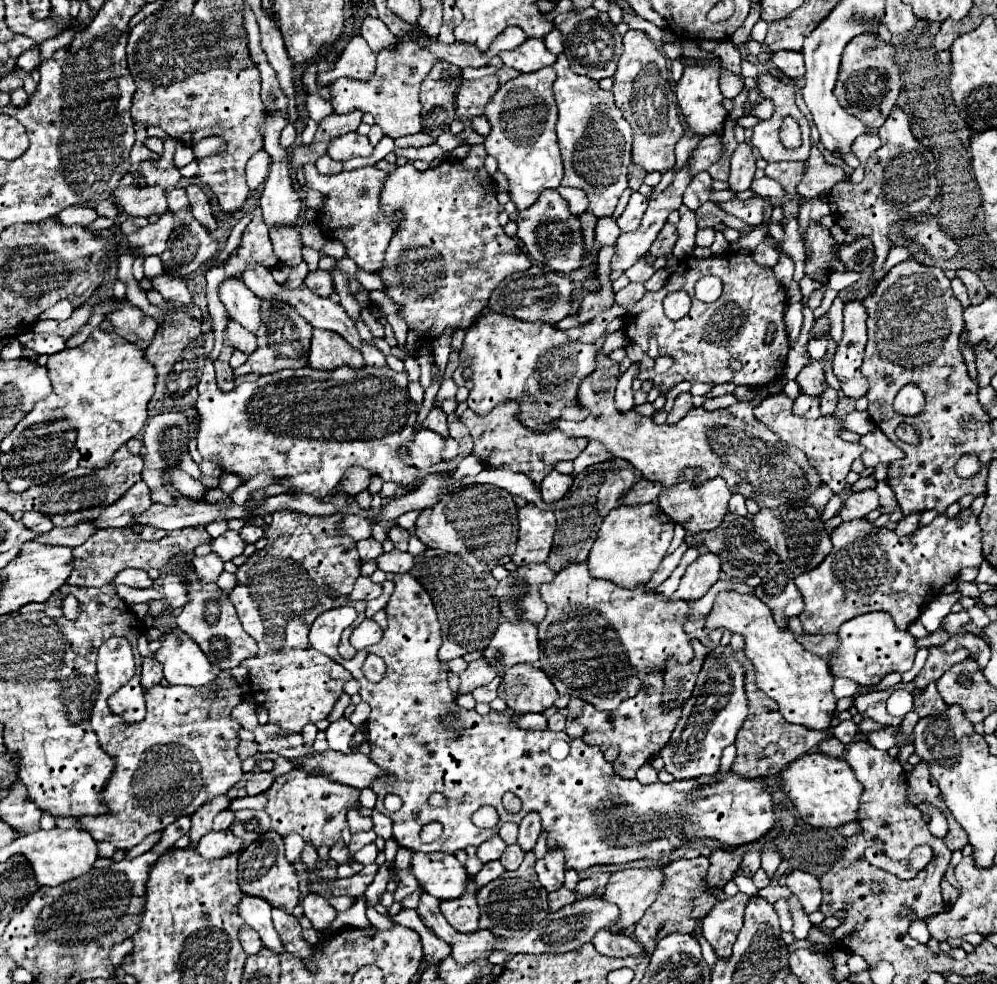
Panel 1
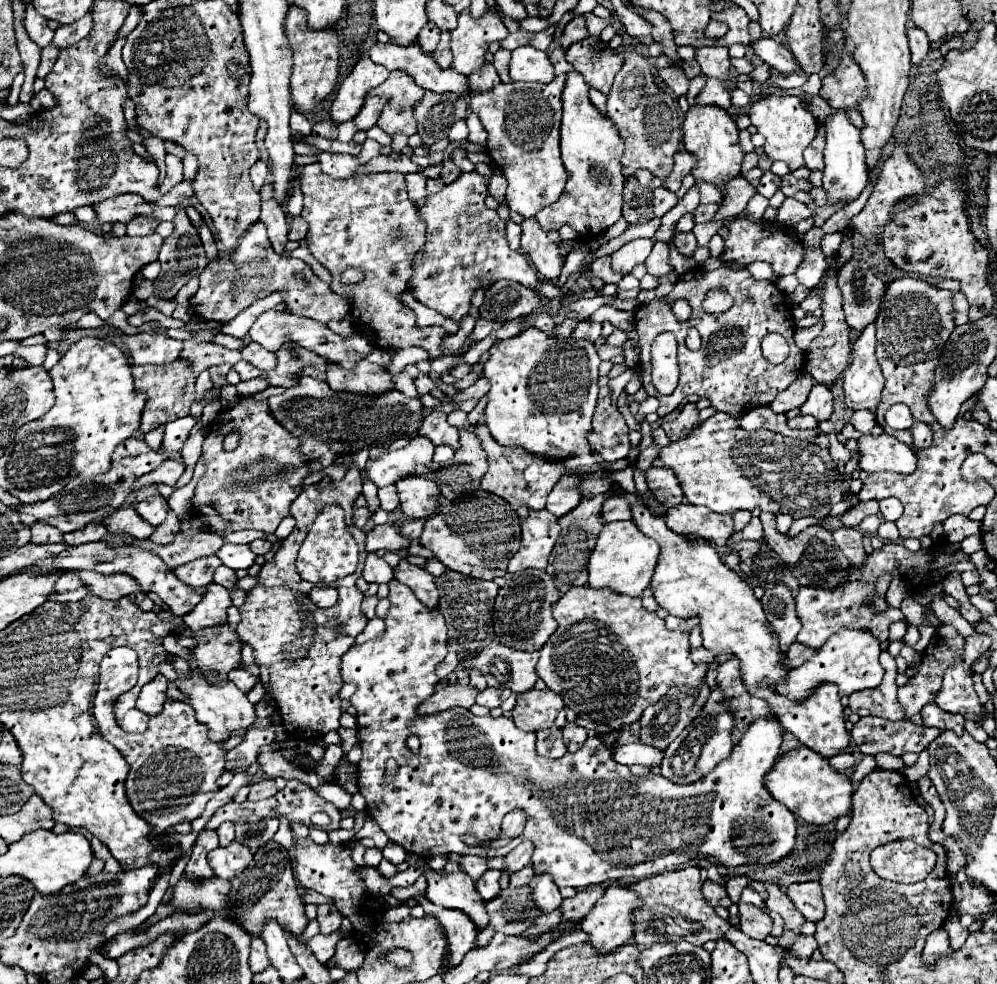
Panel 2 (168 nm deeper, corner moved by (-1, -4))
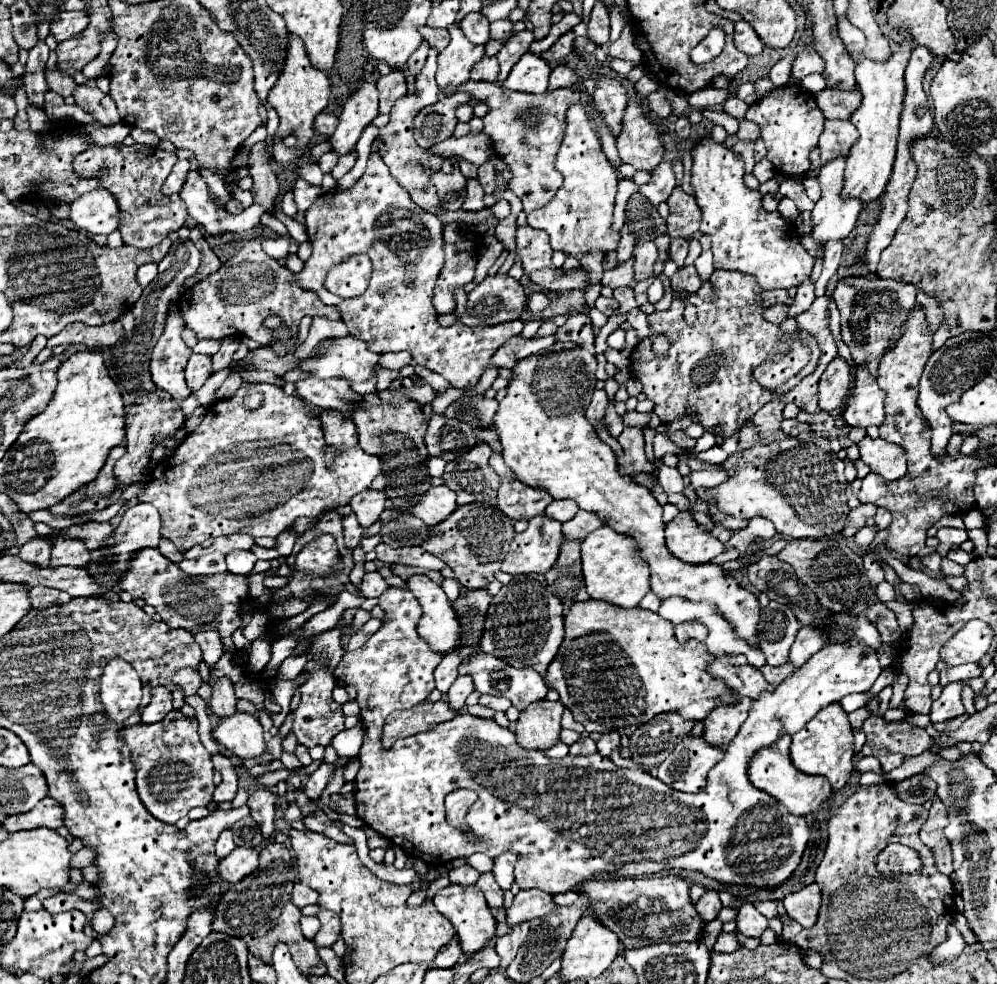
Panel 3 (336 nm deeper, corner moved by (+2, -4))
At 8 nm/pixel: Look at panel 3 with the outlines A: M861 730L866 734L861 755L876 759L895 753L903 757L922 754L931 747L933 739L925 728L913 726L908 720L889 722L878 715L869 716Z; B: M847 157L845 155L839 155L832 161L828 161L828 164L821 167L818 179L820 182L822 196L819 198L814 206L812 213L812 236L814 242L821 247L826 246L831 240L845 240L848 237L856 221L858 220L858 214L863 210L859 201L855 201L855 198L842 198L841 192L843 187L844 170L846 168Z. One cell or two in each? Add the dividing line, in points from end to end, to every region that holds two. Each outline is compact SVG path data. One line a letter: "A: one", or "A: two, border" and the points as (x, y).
A: one
B: one

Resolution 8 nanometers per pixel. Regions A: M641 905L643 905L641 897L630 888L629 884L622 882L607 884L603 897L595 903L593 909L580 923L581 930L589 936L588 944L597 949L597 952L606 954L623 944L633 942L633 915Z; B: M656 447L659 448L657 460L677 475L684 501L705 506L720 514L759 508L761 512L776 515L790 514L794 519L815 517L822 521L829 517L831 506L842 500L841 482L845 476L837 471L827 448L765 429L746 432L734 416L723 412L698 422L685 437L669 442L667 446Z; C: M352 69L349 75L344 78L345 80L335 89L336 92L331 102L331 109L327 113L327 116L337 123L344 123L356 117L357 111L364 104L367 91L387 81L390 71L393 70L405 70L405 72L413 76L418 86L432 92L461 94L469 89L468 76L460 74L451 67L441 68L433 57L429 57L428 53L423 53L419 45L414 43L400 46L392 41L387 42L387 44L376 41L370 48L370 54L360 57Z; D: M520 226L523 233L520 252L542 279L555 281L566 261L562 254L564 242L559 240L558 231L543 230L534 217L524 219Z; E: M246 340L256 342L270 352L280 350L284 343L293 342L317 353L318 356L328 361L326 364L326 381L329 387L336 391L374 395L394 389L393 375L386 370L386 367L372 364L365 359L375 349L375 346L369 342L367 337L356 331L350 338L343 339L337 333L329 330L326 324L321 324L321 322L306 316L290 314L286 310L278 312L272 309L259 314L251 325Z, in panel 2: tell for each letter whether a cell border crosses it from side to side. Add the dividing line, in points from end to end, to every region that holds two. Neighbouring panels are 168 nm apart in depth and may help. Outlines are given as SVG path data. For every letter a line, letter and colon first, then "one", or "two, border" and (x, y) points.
A: one
B: one
C: two, border (367, 56), (377, 64), (390, 70)
D: one
E: two, border (364, 359), (361, 358), (351, 368), (332, 361), (328, 362)

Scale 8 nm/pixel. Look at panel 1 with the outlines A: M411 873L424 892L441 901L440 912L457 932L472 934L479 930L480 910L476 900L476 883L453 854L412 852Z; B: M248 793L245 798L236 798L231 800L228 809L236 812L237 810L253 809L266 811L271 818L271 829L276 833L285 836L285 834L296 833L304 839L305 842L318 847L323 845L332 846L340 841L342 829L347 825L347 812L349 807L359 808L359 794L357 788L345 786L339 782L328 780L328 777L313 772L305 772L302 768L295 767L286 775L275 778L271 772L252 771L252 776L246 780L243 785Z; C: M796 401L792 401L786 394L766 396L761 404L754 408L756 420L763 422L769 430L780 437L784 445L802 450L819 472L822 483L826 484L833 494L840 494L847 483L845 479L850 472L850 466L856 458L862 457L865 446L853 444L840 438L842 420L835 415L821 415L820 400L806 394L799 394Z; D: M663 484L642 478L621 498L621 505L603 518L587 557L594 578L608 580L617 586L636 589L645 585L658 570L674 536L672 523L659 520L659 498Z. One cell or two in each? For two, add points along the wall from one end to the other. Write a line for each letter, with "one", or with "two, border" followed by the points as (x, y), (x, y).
A: two, border (469, 877), (466, 880), (466, 888), (460, 897), (441, 901)
B: two, border (275, 778), (267, 789), (248, 796)
C: two, border (793, 402), (791, 411), (795, 415), (801, 415), (810, 419), (820, 416)
D: two, border (656, 501), (632, 506), (621, 505)

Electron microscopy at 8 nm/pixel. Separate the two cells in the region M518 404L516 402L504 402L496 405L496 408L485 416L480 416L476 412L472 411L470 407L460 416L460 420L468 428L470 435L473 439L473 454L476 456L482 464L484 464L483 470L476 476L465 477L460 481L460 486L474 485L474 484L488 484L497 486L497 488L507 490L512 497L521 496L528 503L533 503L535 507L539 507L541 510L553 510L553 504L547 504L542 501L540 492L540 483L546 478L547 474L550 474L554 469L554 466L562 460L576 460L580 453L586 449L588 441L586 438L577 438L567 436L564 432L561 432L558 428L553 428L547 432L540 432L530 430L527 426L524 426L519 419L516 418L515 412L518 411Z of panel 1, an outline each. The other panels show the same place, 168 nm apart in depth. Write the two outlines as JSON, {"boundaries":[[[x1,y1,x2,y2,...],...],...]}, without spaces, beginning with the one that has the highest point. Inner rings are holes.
{"boundaries":[[[504,402,485,416,480,416,470,407,460,416,460,420,468,428,473,439,473,454,485,467,505,467,511,472,521,472,532,480,536,488,550,474,554,466,562,460,576,460,580,453,586,449,586,438,567,436,558,428,547,432,530,430,516,418,518,411,516,402]],[[484,467,478,475,465,477,459,484,463,486,477,483,493,485,507,490,512,497,521,496,528,503,533,503,535,507,539,507,541,510,554,509,555,503,544,503,539,488,536,488,532,480,521,472,511,472,505,467]]]}

